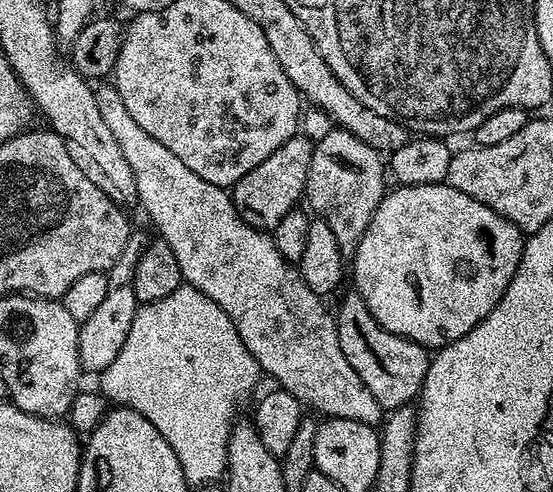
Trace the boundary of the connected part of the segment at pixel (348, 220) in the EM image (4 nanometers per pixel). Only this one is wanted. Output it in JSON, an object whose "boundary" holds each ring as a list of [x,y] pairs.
{"boundary":[[[333,127],[312,146],[310,174],[306,174],[304,196],[307,207],[319,219],[330,226],[334,239],[338,241],[340,253],[351,258],[356,253],[358,242],[370,224],[374,210],[378,210],[380,199],[384,196],[386,185],[386,164],[380,161],[381,153],[371,148],[366,142],[341,127]]]}

